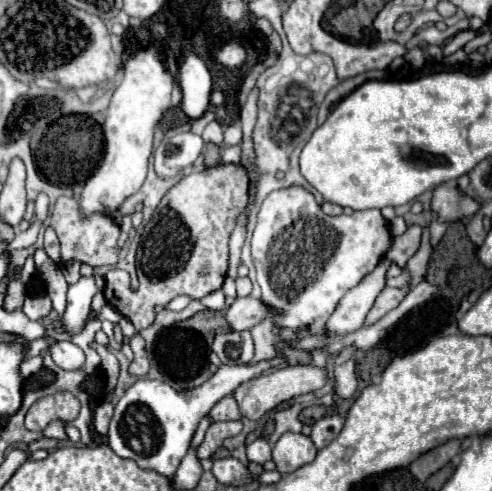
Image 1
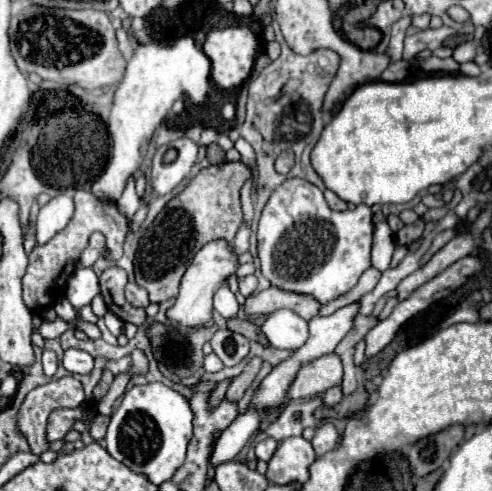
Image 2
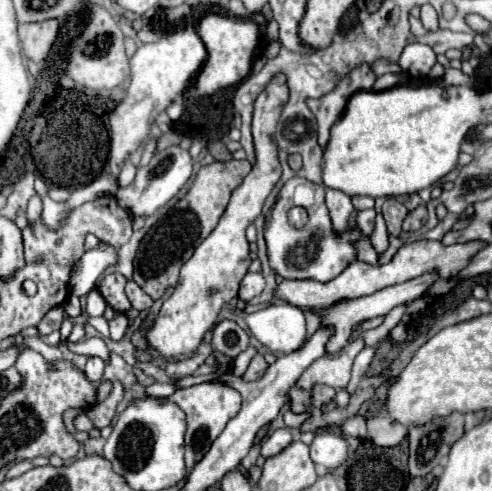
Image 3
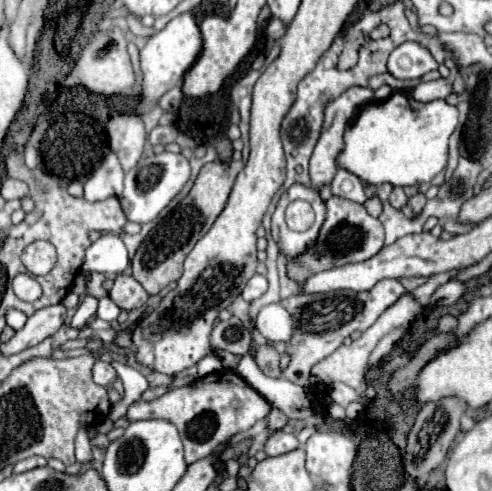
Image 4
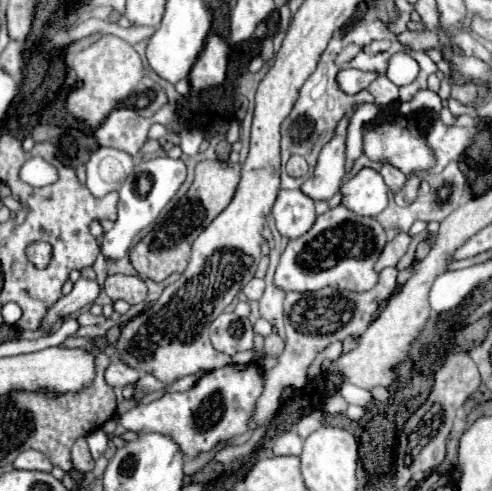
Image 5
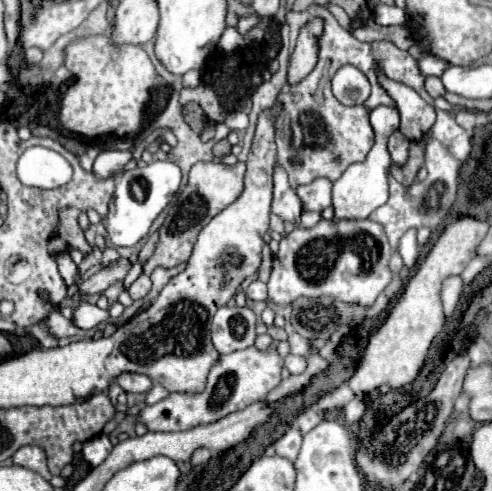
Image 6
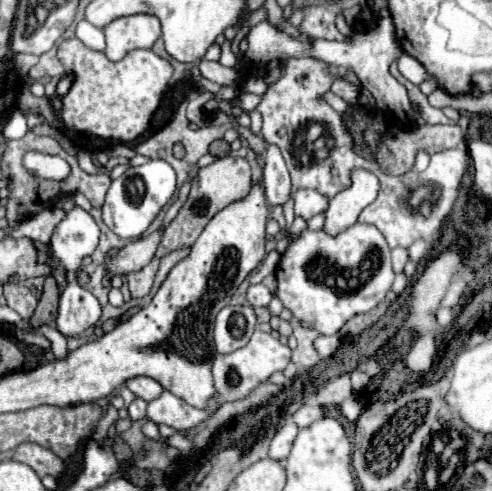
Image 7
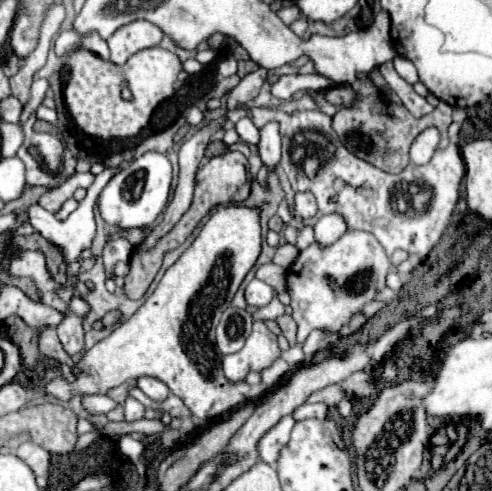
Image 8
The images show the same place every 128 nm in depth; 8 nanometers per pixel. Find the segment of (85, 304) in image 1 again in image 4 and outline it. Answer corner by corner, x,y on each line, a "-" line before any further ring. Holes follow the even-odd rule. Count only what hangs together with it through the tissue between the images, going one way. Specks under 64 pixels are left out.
104,234
88,248
82,270
122,274
128,264
130,264
130,260
128,260
128,252
126,252
122,238

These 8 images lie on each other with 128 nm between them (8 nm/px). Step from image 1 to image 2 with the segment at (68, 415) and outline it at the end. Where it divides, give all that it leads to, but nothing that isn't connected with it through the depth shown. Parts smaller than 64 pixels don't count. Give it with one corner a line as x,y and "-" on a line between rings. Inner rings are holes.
64,376
64,378
52,380
40,388
34,388
32,392
28,392
28,396
24,398
24,402
18,410
16,426
22,432
22,436
28,440
30,452
42,454
50,448
50,442
46,438
46,420
48,420
52,410
56,410
56,408
78,408
82,402
84,402
84,390
82,390
82,384
74,376

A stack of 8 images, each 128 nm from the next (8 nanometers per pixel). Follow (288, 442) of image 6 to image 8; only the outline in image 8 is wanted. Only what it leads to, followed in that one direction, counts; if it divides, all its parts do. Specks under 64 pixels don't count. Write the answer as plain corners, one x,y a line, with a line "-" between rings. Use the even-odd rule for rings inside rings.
288,414
284,416
276,426
272,426
258,442
258,458
270,466
276,464
278,460
278,454
280,454
280,448
288,442
288,436
294,428
294,416

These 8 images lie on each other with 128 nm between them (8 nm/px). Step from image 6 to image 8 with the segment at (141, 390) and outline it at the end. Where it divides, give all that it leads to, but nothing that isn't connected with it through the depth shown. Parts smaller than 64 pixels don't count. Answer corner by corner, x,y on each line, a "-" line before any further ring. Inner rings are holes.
142,376
142,378
138,378
138,388
140,388
148,398
152,398
154,402
162,402
162,400
166,400
166,398
170,396
170,388
168,388
164,382
160,382
158,378

